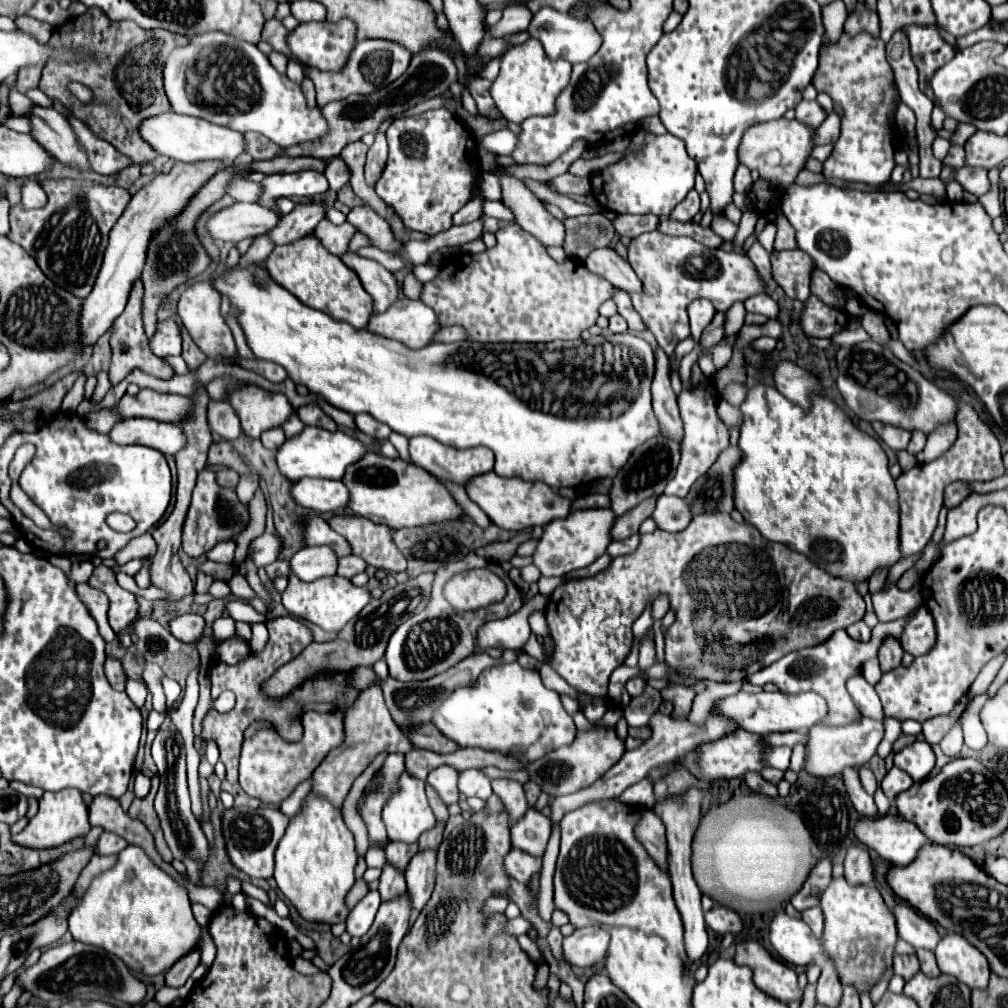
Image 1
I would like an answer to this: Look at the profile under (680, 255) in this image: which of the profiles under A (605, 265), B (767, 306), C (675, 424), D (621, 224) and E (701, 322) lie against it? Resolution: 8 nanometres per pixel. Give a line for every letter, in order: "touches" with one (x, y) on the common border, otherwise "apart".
A: touches (637, 276)
B: touches (753, 295)
C: touches (664, 350)
D: touches (643, 233)
E: touches (691, 302)

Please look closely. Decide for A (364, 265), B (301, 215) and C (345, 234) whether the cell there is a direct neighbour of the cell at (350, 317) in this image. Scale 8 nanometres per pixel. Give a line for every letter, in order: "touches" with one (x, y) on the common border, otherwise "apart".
A: touches (361, 283)
B: touches (295, 241)
C: touches (325, 246)

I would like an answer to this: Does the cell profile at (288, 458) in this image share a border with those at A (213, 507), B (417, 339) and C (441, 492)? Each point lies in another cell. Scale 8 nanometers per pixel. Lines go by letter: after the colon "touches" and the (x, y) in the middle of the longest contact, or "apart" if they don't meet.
A: apart
B: apart
C: touches (355, 462)

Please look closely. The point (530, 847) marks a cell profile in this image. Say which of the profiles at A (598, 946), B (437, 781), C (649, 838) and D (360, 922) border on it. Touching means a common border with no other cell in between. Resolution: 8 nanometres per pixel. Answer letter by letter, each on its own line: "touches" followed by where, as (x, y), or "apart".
A: apart
B: apart
C: apart
D: apart

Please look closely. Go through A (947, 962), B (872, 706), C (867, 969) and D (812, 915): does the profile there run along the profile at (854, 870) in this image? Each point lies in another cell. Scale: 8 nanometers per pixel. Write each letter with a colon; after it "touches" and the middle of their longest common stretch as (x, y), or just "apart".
A: apart
B: apart
C: touches (856, 884)
D: apart

